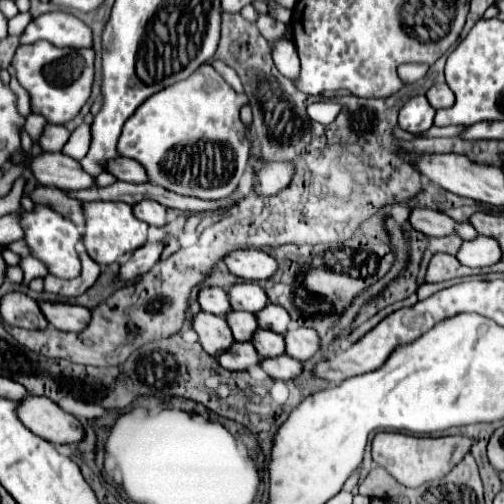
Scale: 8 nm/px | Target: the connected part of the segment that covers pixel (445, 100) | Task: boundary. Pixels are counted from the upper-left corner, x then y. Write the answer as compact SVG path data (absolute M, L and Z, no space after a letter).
M443 82L443 84L433 84L429 90L427 90L427 100L429 100L429 104L435 108L435 110L439 110L439 108L449 108L449 106L453 106L453 102L455 102L455 96L453 96L453 92L451 92L451 88Z

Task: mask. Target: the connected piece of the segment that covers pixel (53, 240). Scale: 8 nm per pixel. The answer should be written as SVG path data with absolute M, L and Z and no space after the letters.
M35 204L31 212L25 210L23 206L19 206L15 214L19 216L21 228L25 232L23 240L29 246L31 256L41 260L47 266L49 274L53 274L61 280L73 280L81 274L79 252L83 250L83 234L71 220L67 220L65 216L61 216L51 206L45 206L45 204Z

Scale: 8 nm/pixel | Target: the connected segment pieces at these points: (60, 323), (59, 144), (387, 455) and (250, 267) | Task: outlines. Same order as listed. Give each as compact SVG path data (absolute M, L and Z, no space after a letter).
M43 302L41 310L45 312L45 318L49 320L49 324L63 332L81 332L89 326L89 320L91 320L91 312L83 306Z
M47 124L43 136L41 136L41 148L45 152L59 152L63 148L63 144L69 140L71 132L65 126L57 126L57 124Z
M379 432L373 438L373 460L379 466L383 466L399 484L409 488L417 488L429 480L447 476L455 468L455 464L463 460L465 452L471 452L471 440L467 436L423 438L423 436L407 436L401 432Z
M237 250L225 258L231 274L245 280L269 280L277 272L277 260L261 250Z

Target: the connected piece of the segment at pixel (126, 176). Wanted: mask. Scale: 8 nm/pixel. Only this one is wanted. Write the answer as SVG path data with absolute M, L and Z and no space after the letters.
M115 158L107 164L107 172L111 172L113 176L117 176L117 180L123 182L131 182L131 184L143 184L149 182L149 174L145 172L145 168L131 158Z

